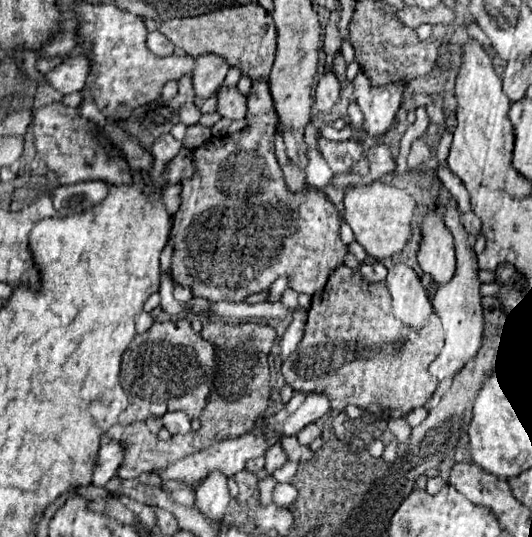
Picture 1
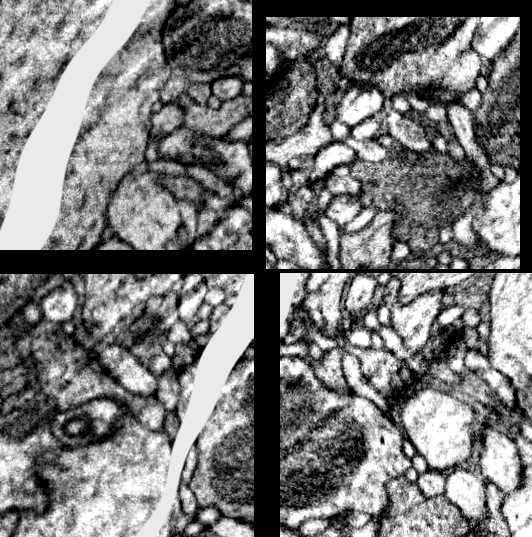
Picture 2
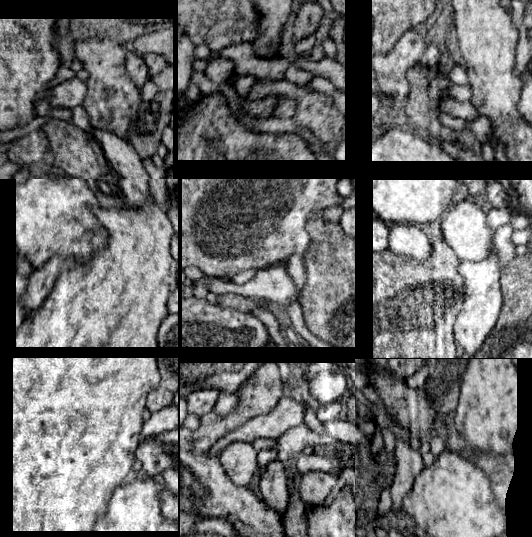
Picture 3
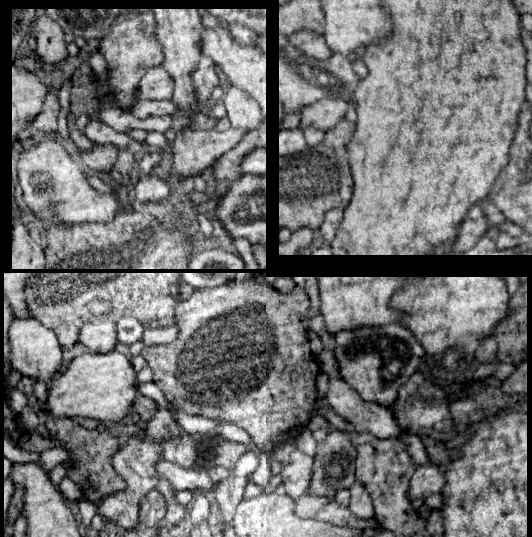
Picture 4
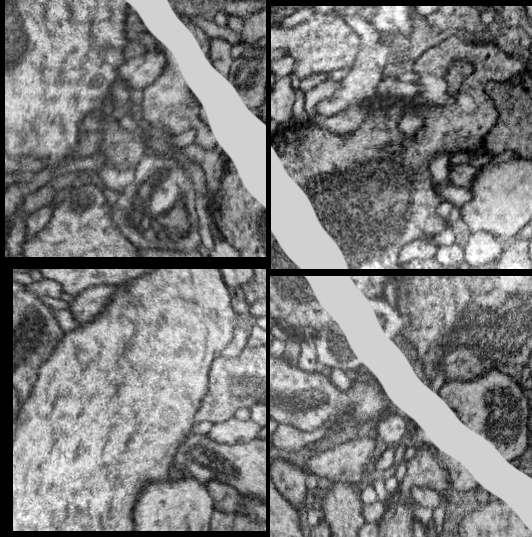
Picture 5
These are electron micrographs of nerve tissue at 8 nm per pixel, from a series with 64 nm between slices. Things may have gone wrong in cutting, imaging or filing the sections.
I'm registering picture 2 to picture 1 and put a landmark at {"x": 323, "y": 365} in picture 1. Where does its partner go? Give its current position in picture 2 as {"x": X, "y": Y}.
{"x": 372, "y": 59}

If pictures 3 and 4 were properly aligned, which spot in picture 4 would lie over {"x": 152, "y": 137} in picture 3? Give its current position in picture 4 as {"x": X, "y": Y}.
{"x": 335, "y": 445}

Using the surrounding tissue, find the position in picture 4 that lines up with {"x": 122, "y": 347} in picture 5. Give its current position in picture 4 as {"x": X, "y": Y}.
{"x": 432, "y": 194}

